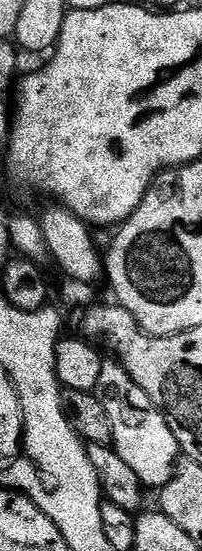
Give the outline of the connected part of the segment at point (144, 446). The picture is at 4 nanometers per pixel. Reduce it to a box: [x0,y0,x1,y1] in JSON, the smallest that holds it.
[96,360,180,488]

